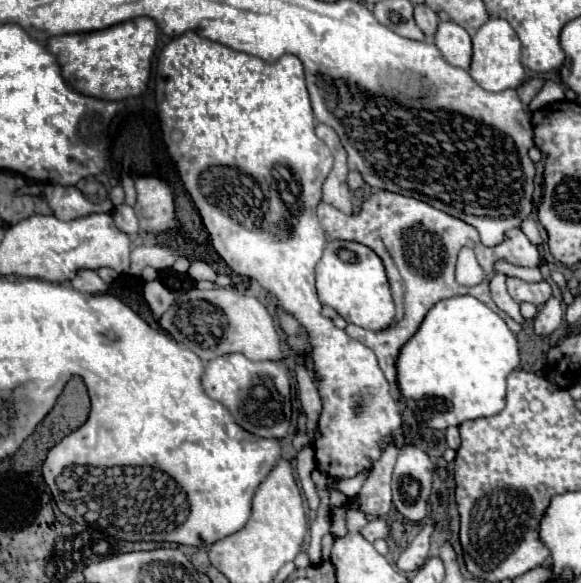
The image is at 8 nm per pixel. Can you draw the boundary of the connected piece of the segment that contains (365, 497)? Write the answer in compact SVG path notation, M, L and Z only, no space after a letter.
M388 446L380 460L374 462L372 474L368 476L366 484L362 490L356 494L352 502L356 502L358 510L362 510L366 516L374 518L384 518L390 508L392 508L392 494L390 494L390 480L392 480L392 470L396 464L398 448Z

